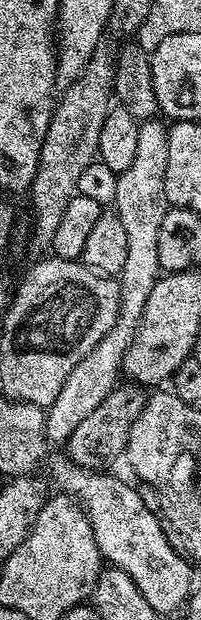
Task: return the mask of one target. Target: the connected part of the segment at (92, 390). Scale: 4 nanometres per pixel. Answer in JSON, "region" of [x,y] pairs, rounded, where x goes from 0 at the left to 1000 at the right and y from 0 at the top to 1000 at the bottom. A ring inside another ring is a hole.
{"region":[[[791,189],[706,194],[682,215],[682,247],[662,252],[662,266],[587,277],[582,318],[562,339],[602,350],[642,384],[622,434],[592,450],[592,510],[562,531],[542,531],[542,537],[522,537],[522,544],[502,544],[502,550],[483,550],[483,556],[463,556],[463,563],[443,563],[443,569],[423,569],[423,576],[403,576],[403,582],[363,589],[363,602],[323,608],[303,634],[284,634],[254,655],[229,658],[224,694],[239,716],[328,716],[363,692],[383,692],[383,685],[403,685],[403,679],[423,679],[423,673],[443,673],[443,666],[463,666],[463,660],[483,660],[483,653],[502,653],[502,647],[522,647],[522,640],[542,640],[542,634],[597,616],[612,577],[711,515],[721,485],[741,485],[771,452],[796,448],[781,374],[801,371],[801,350],[821,350],[841,332],[821,318],[821,271],[841,268],[831,206],[836,200]]]}

